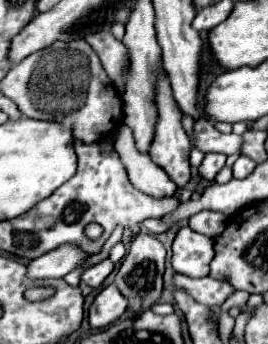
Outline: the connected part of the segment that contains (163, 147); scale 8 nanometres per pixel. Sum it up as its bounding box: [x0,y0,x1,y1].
[149,72,191,188]

